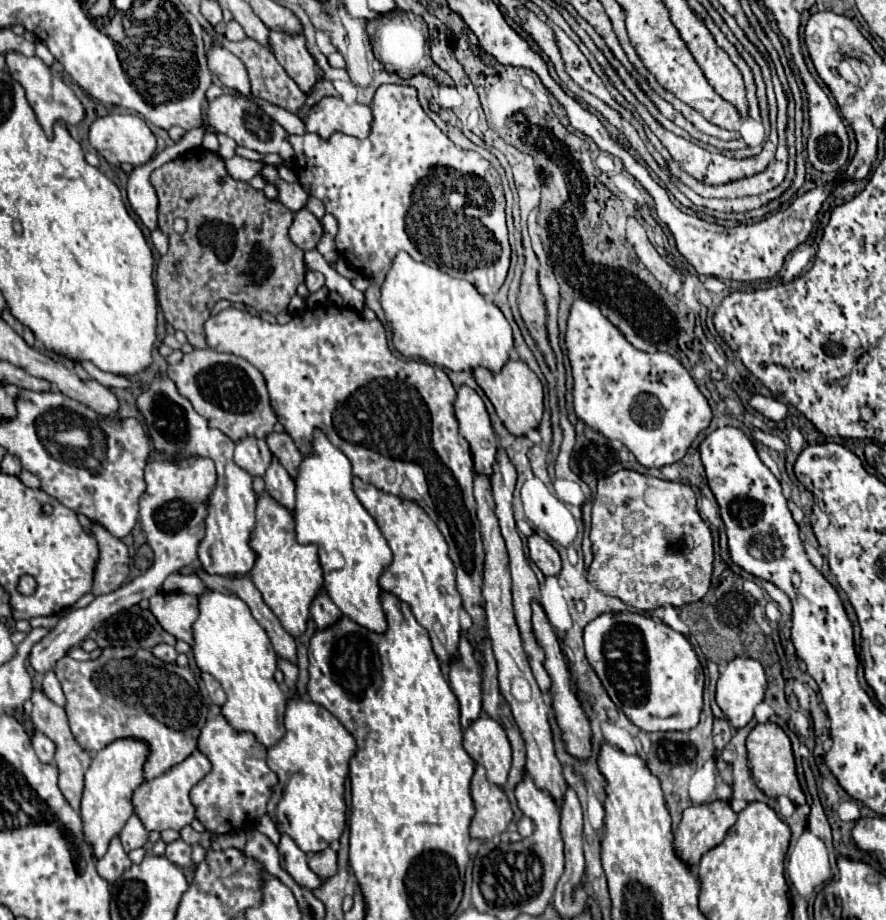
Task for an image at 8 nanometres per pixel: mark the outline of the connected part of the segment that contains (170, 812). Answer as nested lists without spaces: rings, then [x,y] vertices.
[[[195,750],[187,760],[183,760],[181,764],[177,764],[175,768],[171,768],[169,772],[165,772],[163,776],[159,778],[153,778],[153,780],[145,780],[137,790],[135,790],[135,796],[133,796],[133,804],[135,804],[135,814],[139,814],[139,818],[143,820],[145,828],[147,830],[157,830],[157,832],[163,832],[167,828],[173,828],[173,830],[181,830],[183,826],[191,824],[195,820],[195,806],[189,798],[189,792],[191,788],[209,774],[211,770],[211,762],[209,758]]]

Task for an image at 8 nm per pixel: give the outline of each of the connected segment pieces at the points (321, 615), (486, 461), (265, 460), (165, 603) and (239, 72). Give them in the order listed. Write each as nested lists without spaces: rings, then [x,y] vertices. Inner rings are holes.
[[[321,590],[321,594],[311,604],[311,616],[313,616],[317,628],[325,630],[325,628],[337,624],[343,618],[343,612],[331,602],[331,598],[327,596],[327,592]]]
[[[467,386],[457,390],[455,416],[459,420],[459,434],[469,442],[475,470],[491,476],[491,464],[497,454],[497,440],[491,428],[489,414],[479,394]]]
[[[243,438],[235,444],[235,464],[247,470],[253,478],[265,476],[267,468],[271,466],[273,454],[267,448],[265,440],[257,438]]]
[[[161,592],[151,600],[151,612],[157,622],[173,634],[177,640],[193,646],[193,622],[199,616],[199,600],[197,596],[177,594],[177,592]]]
[[[215,46],[207,52],[207,60],[209,60],[209,68],[213,74],[219,76],[219,80],[229,88],[239,92],[241,96],[249,98],[251,96],[251,86],[249,86],[249,76],[247,70],[243,66],[243,62],[233,56],[229,50]]]

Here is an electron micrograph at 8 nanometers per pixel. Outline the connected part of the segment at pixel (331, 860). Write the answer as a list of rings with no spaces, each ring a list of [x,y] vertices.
[[[327,848],[319,854],[309,854],[309,868],[321,878],[321,880],[327,880],[331,876],[337,874],[337,854]]]

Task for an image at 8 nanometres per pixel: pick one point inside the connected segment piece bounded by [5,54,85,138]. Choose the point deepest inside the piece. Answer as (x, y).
(52, 100)

